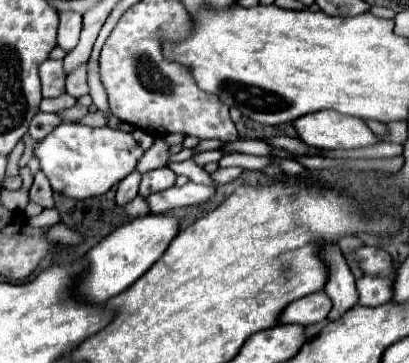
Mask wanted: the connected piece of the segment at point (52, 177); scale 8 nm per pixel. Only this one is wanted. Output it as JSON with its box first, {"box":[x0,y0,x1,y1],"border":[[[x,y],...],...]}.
{"box":[35,123,143,199],"border":[[[61,123],[43,141],[35,145],[35,155],[41,161],[41,171],[51,181],[51,187],[73,199],[89,199],[103,195],[111,185],[135,171],[143,149],[131,133],[111,127],[85,127],[79,123]]]}

